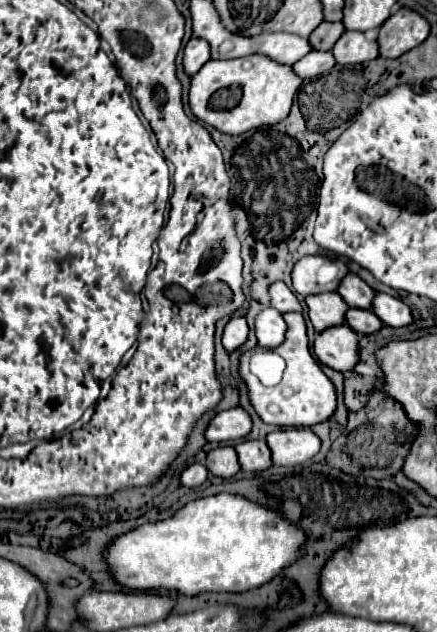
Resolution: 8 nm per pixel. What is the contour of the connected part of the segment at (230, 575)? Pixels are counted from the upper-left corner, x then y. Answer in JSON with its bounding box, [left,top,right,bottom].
[106,493,306,595]

